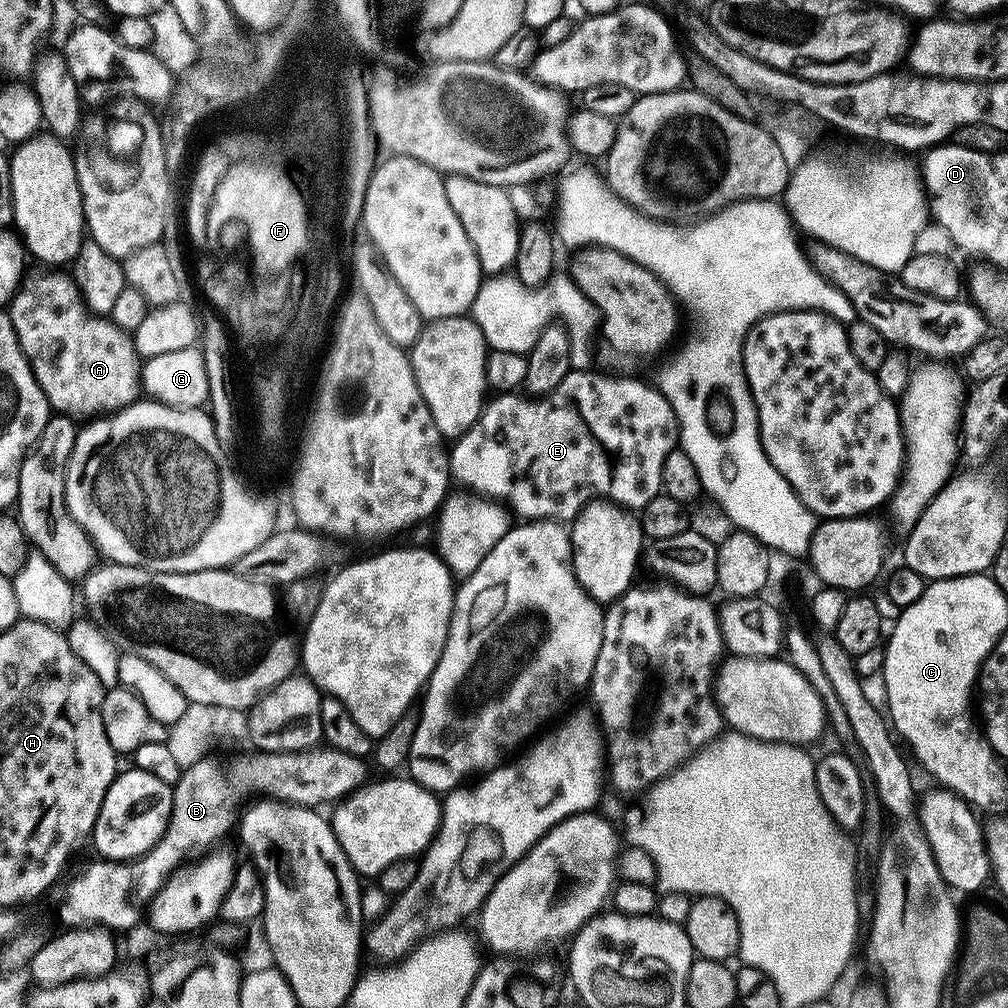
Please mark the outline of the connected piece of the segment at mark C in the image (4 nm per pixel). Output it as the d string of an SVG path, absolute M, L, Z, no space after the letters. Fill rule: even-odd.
M977 574L975 576L951 576L945 580L931 581L925 587L922 598L918 598L918 602L914 602L908 608L903 609L895 618L891 625L892 637L889 638L888 644L884 648L884 670L882 673L882 681L884 680L884 692L892 700L900 700L900 704L904 708L912 708L912 716L916 719L916 728L920 732L924 732L924 768L937 780L937 785L943 786L947 791L955 792L961 800L968 801L969 805L975 806L977 809L988 808L991 804L996 804L1004 796L1004 778L1000 770L1001 761L998 759L992 747L987 742L983 731L978 730L972 725L972 716L974 720L974 712L968 709L968 703L973 703L974 689L978 684L980 668L984 665L984 659L990 654L992 647L998 642L996 636L996 592L1000 587L996 581L988 574Z

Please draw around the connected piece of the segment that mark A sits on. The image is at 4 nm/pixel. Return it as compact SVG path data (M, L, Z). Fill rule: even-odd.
M52 270L49 276L44 276L41 280L36 280L33 284L25 283L17 291L16 295L10 301L10 307L7 313L12 319L12 325L16 331L16 337L20 343L20 348L24 352L24 357L28 359L28 365L32 368L34 378L42 390L42 394L48 399L48 407L53 413L71 418L73 421L82 422L91 421L93 418L104 418L109 414L116 414L121 410L127 409L129 404L137 403L142 396L142 357L136 350L135 339L129 333L126 333L118 327L108 316L98 316L88 311L88 306L84 302L84 295L80 292L80 285L74 279L63 276L63 271Z

